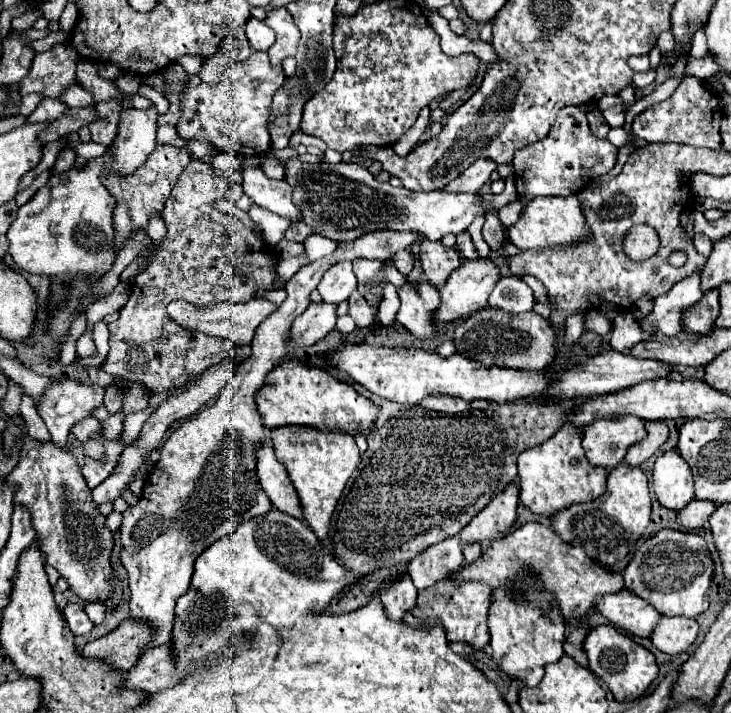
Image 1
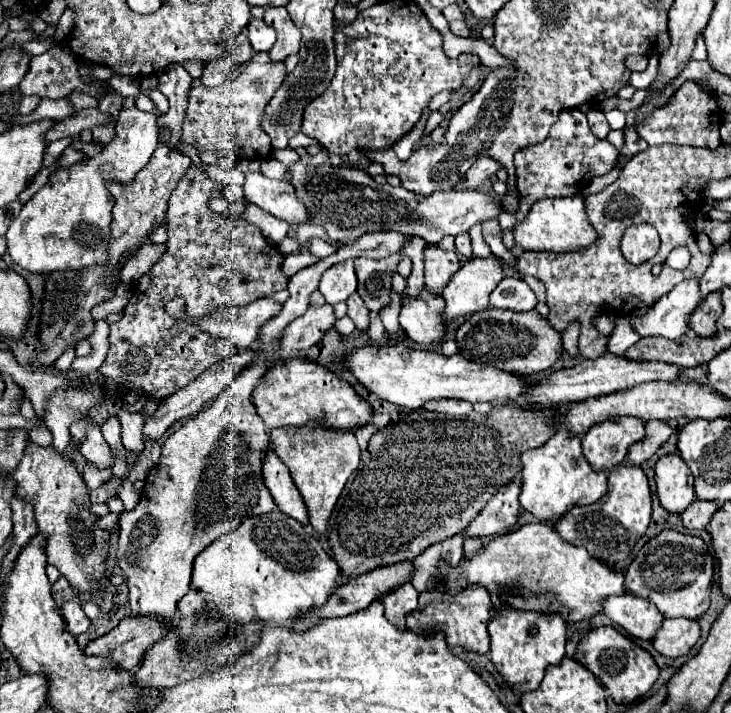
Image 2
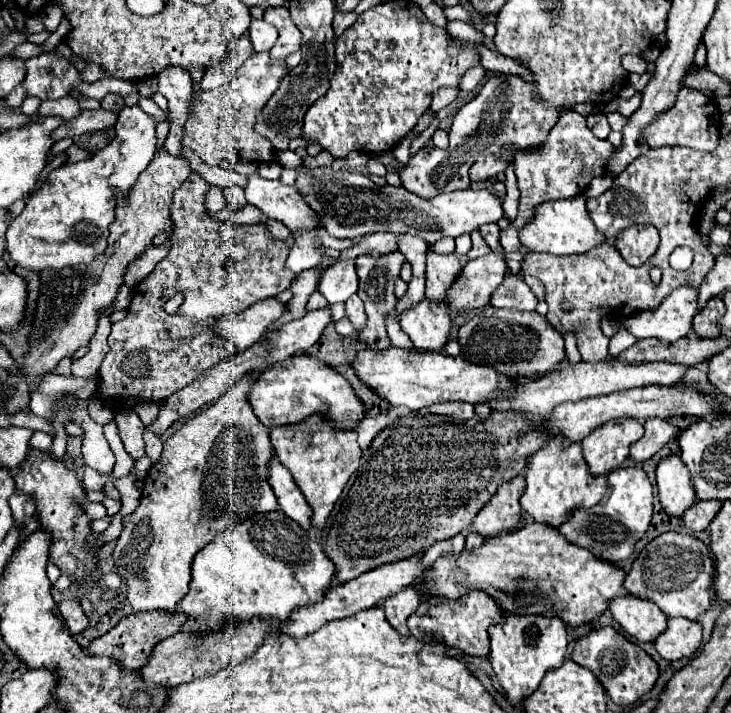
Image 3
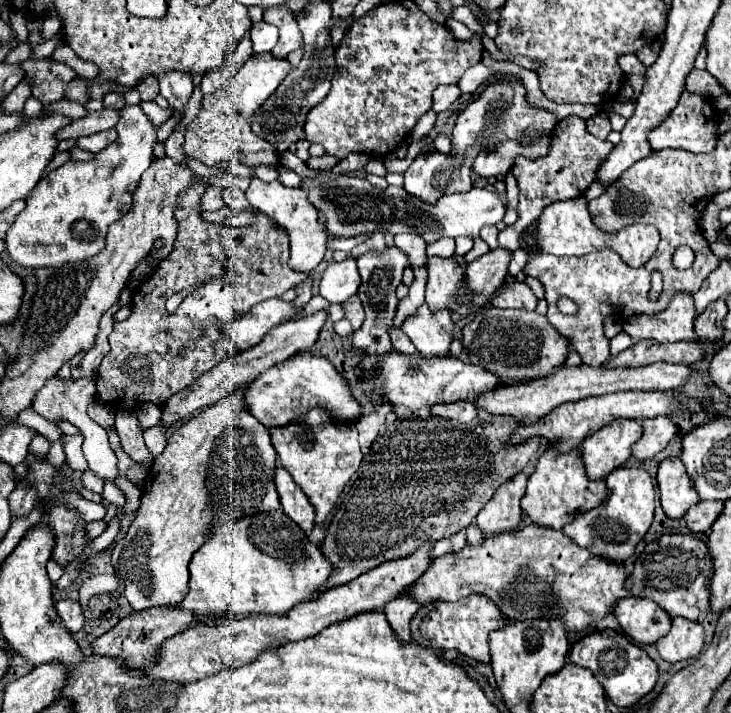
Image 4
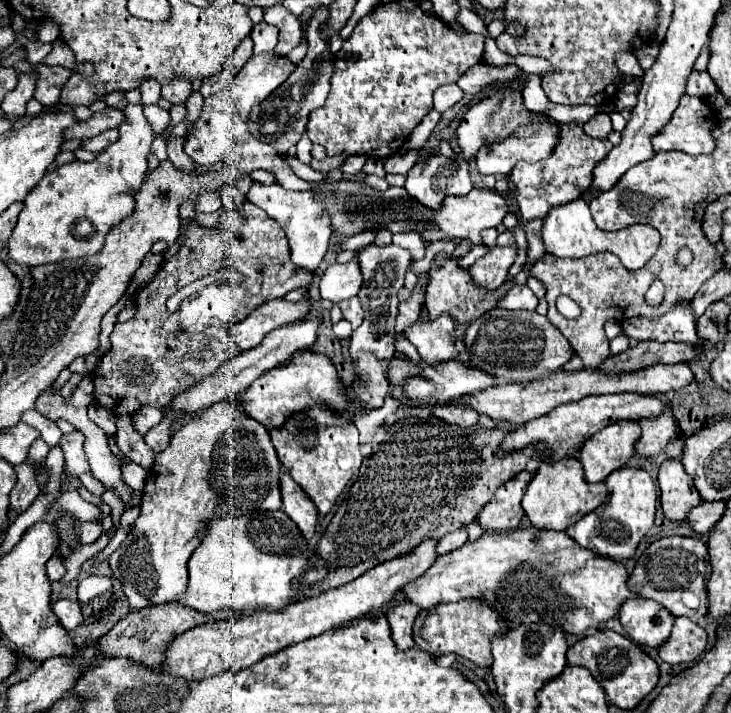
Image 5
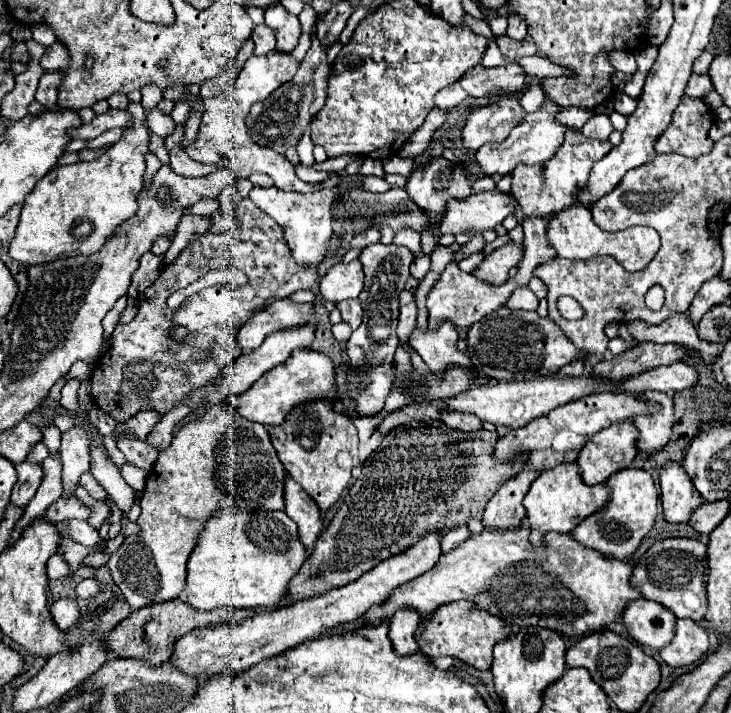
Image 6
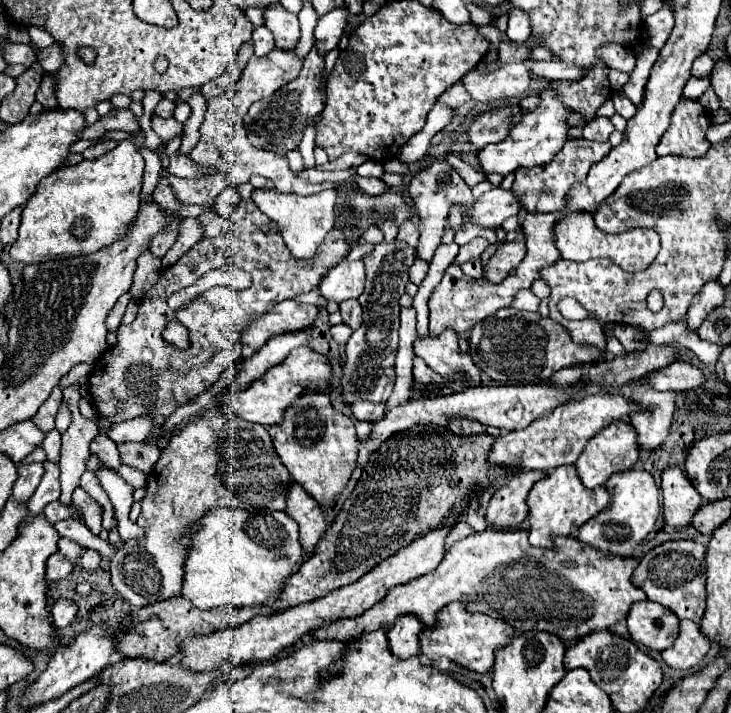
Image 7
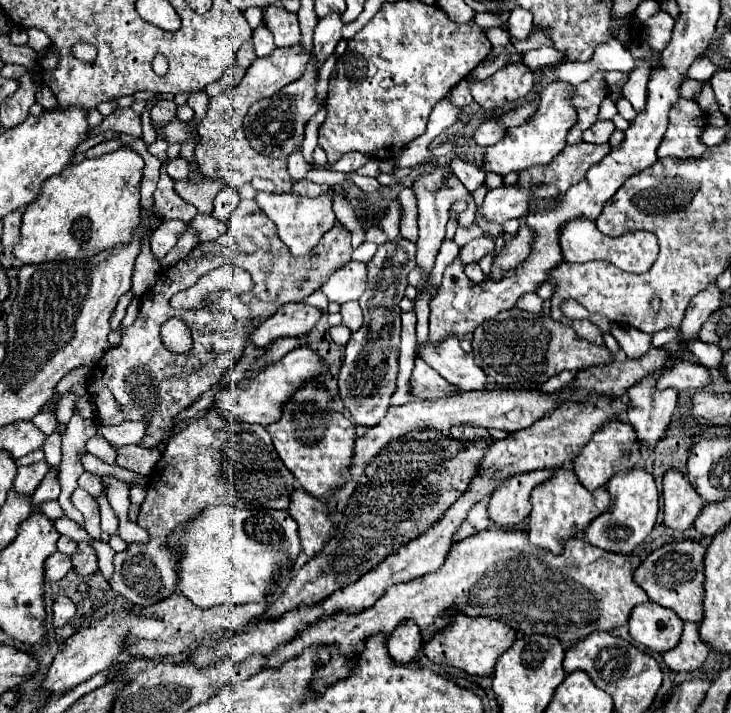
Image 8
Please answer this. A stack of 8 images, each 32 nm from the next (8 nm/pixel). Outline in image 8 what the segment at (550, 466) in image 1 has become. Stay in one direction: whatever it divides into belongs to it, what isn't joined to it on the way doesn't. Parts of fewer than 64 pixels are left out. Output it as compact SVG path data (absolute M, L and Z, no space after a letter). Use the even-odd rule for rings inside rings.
M558 468L554 472L552 478L548 478L546 482L542 482L540 486L536 486L530 494L530 504L532 504L532 512L528 516L530 520L530 542L534 546L546 548L554 554L562 552L562 540L574 538L578 532L582 532L590 520L594 520L596 516L600 516L608 506L610 506L610 494L606 492L606 488L600 490L586 490L580 480L576 478L574 470L566 470L566 468Z

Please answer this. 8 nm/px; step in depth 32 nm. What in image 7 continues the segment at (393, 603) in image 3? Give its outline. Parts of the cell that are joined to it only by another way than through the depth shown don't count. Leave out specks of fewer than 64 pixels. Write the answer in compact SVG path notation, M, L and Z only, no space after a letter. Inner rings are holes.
M400 614L400 618L396 618L394 626L388 630L392 652L402 660L416 656L420 652L418 632L420 632L420 620L414 614Z

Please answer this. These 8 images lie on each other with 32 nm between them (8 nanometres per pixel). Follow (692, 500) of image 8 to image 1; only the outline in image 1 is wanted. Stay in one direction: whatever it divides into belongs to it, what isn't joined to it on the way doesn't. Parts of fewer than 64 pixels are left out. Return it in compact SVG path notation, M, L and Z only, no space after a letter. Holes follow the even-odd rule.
M668 450L656 458L652 484L658 502L670 510L680 510L694 498L690 466L676 450Z

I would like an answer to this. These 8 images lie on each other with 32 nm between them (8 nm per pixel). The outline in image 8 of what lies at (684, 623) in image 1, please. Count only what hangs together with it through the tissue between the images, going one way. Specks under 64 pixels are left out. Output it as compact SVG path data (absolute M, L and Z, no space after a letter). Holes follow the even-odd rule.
M684 622L684 630L680 636L680 642L662 654L664 662L668 668L678 670L678 672L690 672L702 666L702 662L708 656L710 646L700 638L698 624L694 622Z

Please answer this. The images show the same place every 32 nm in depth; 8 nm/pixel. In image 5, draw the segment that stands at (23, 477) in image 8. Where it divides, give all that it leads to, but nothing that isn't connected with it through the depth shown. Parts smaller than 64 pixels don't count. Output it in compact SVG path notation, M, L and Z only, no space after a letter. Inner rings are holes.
M22 462L14 470L16 470L16 476L18 476L18 482L16 482L16 486L10 494L10 510L14 510L16 514L22 514L32 506L32 502L40 494L40 488L38 488L38 482L36 482L32 464Z

